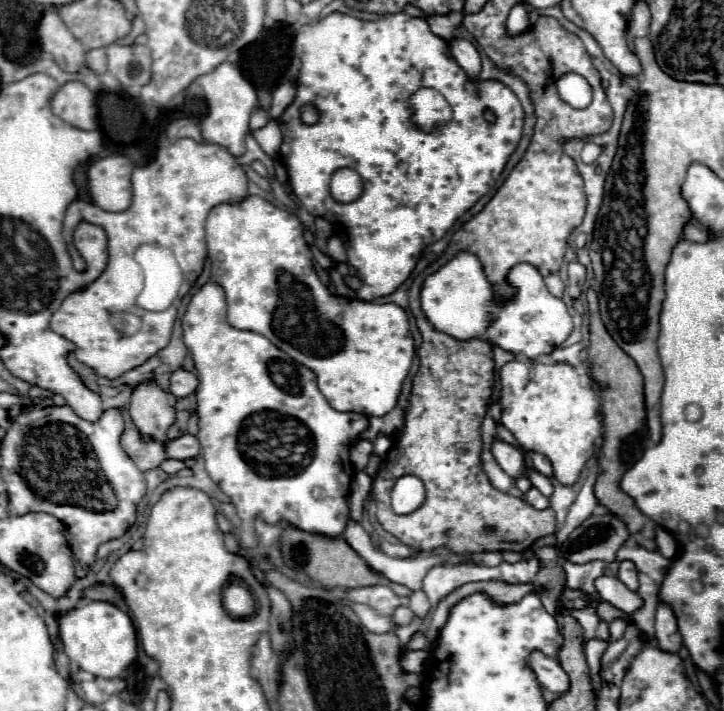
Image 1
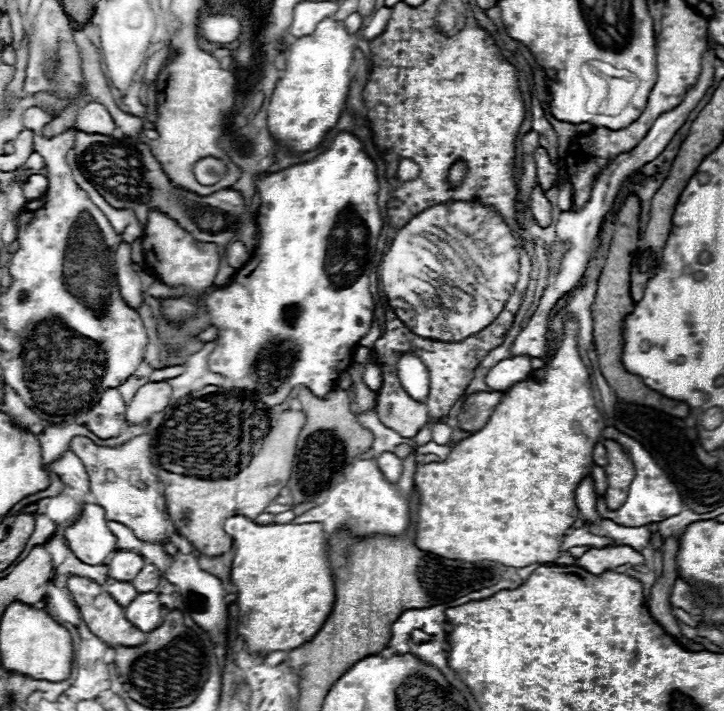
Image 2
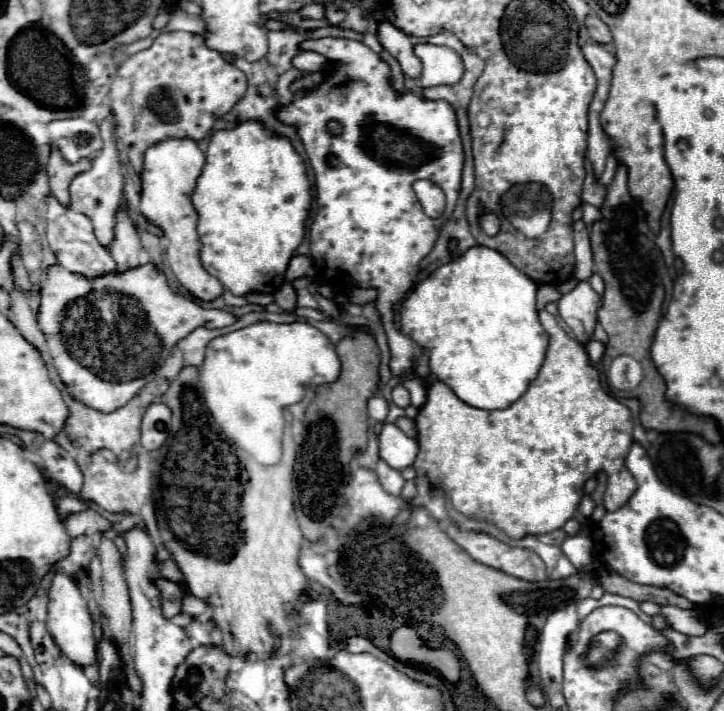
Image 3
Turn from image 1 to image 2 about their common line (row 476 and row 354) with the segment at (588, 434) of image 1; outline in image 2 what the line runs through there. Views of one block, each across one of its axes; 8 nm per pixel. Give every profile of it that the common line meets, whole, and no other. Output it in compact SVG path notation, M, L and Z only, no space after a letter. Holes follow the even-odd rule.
M566 320L566 332L564 332L564 340L560 344L560 348L556 350L556 354L550 358L550 362L544 366L546 370L546 378L544 380L526 380L526 382L518 382L514 384L510 390L504 392L502 402L498 404L498 408L494 410L494 414L490 416L490 420L486 422L486 426L472 434L470 438L460 440L450 456L444 462L432 462L432 464L424 464L416 468L414 474L414 484L418 488L420 494L420 510L418 510L418 528L416 528L416 546L420 550L438 554L442 558L454 558L454 560L464 560L464 562L480 562L480 560L492 560L492 562L500 562L504 566L512 566L512 568L524 568L530 564L542 564L542 562L556 562L556 558L562 554L560 552L560 544L562 538L566 534L566 530L578 520L580 510L576 508L574 502L574 492L578 488L578 484L582 482L582 478L586 478L590 474L590 466L592 466L592 448L596 442L602 442L602 430L604 420L600 416L600 412L594 406L594 398L592 398L592 388L590 388L590 374L586 370L586 366L580 360L578 348L576 348L576 320Z

